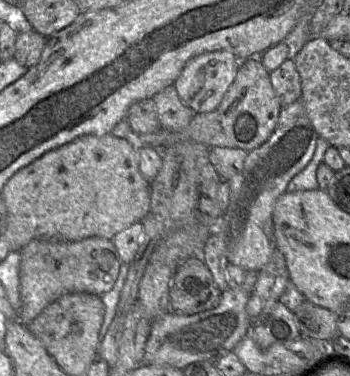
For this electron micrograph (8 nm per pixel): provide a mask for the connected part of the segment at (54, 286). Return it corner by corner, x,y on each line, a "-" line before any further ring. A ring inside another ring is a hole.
102,237
79,241
34,239
22,247
19,253
21,308
18,320
25,326
29,326
51,302
66,293
84,292
101,296
109,292
122,264
113,241

